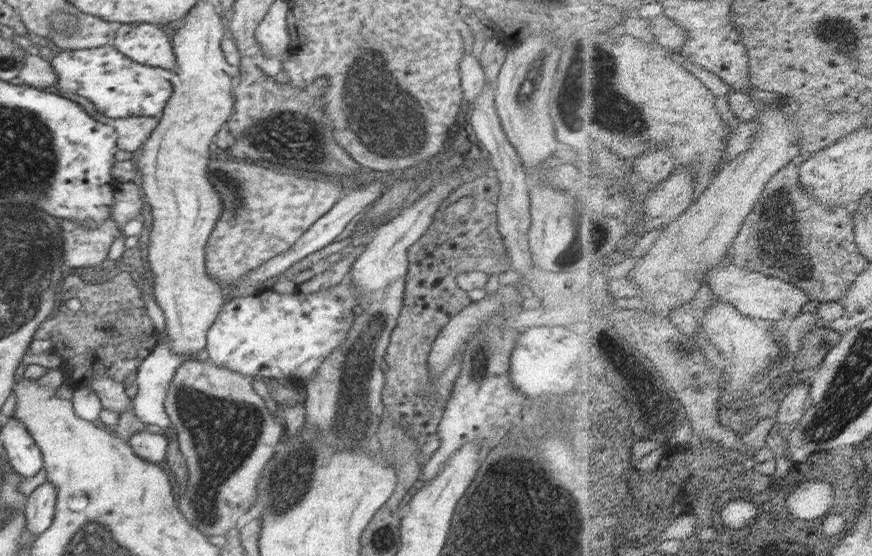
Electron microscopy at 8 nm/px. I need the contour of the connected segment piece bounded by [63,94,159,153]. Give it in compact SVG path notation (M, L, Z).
M66 94L66 97L84 108L84 111L98 120L100 123L114 127L118 133L117 148L136 152L141 148L148 137L154 132L159 119L154 116L129 116L128 118L108 118L100 112L96 112L94 104L84 96L78 94Z

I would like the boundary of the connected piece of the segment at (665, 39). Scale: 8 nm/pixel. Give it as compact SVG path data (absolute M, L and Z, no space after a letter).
M663 12L657 17L651 18L651 27L654 40L658 45L671 52L682 53L688 44L689 32L685 26L677 23L668 13Z

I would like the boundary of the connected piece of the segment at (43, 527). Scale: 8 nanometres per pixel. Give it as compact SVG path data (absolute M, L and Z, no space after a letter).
M46 481L27 496L25 502L26 530L31 538L44 533L52 524L56 510L57 488Z

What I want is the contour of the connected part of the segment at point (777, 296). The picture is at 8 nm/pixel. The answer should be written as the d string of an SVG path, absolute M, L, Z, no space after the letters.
M732 261L726 267L715 266L705 275L712 291L730 302L731 306L738 307L745 315L759 319L768 324L768 320L778 320L780 326L798 318L804 306L810 303L812 296L799 285L792 284L779 276L770 276L762 272L754 272L742 268Z

